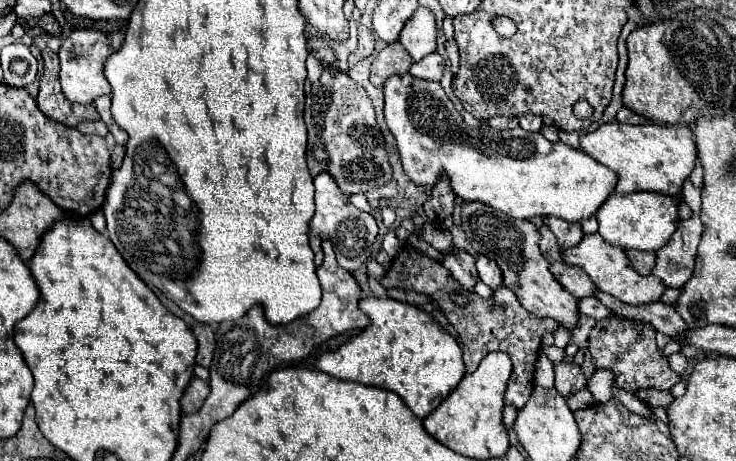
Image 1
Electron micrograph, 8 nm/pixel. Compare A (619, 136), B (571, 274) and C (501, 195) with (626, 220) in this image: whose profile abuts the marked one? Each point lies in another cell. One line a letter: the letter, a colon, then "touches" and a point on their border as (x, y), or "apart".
A: touches (646, 190)
B: apart
C: touches (601, 204)

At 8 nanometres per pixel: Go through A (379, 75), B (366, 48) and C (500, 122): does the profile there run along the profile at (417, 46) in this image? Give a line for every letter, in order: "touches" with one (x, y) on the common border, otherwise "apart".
A: touches (406, 50)
B: apart
C: apart

